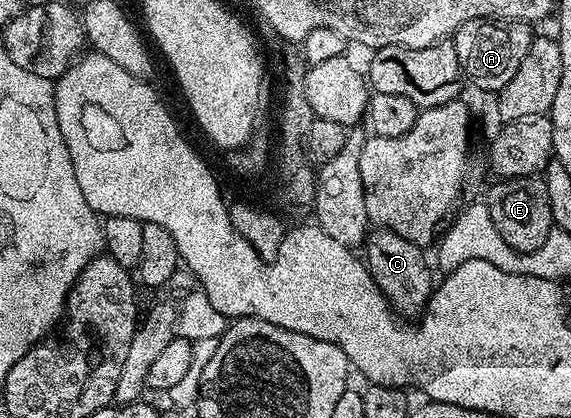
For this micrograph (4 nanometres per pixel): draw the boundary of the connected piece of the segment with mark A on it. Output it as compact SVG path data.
M477 19L462 23L451 38L458 51L460 72L472 85L480 89L499 91L514 79L514 71L526 59L534 36L533 26L526 21L502 21L499 19Z

